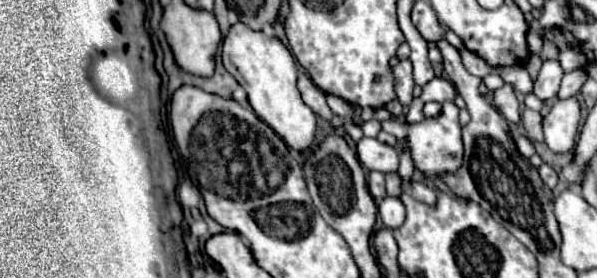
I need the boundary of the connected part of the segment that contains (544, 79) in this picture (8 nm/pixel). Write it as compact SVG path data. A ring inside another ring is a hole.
M546 60L542 64L542 70L538 74L538 80L534 82L534 94L540 100L556 98L558 88L560 88L560 82L562 82L562 76L564 76L564 70L562 70L560 62L558 60Z

